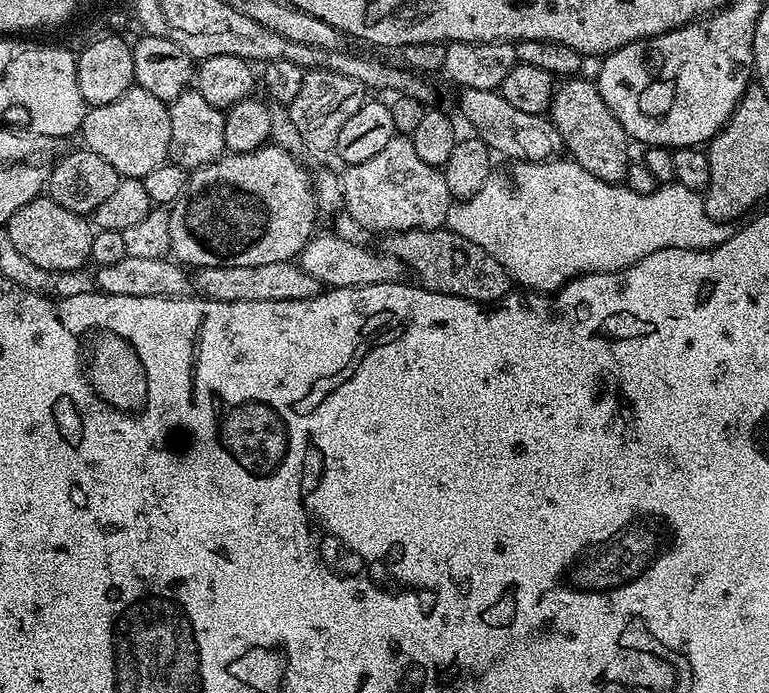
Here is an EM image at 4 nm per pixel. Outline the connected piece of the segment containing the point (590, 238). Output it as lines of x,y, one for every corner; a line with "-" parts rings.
553,158
541,164
516,162
511,167
512,180
507,180
506,177
499,176
499,174
493,174
488,177
488,181
482,186
482,190
478,190
478,194
457,199
448,209
446,227
454,234
462,234
462,238
470,238
470,242
474,242
474,246
482,246
486,250
486,254
490,254
490,258
494,258
494,262
502,262
502,266
512,275
513,281
524,290
552,294
555,293
557,288
573,280
575,276
585,276
587,272
617,272
623,268
628,268
642,258
646,258
646,254
654,254
658,250
666,250
667,248
714,248
716,245
729,240
734,231
731,223
717,222
714,218
710,218
710,214
706,214
704,197
701,193
675,182
657,186
650,194
634,194
634,190
630,190
627,186
607,184
598,178
594,178
594,174
582,170
582,166
578,166
575,160
571,158

